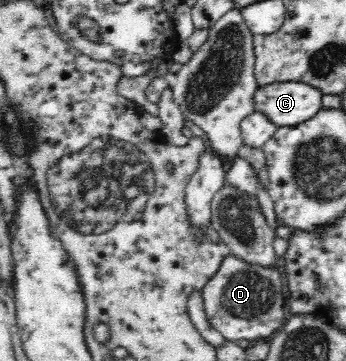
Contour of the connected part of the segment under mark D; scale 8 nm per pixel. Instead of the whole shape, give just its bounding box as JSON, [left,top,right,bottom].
[201,256,285,340]

